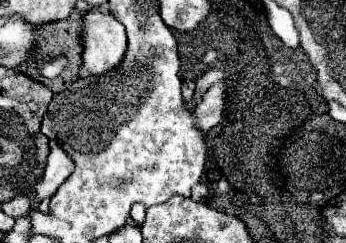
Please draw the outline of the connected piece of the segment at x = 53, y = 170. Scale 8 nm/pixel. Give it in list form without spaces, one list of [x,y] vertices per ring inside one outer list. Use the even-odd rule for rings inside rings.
[[[55,142],[51,146],[51,154],[47,158],[47,168],[43,178],[35,184],[35,192],[39,202],[45,196],[53,196],[55,190],[65,182],[65,178],[75,170],[75,162],[67,156],[67,152],[63,152],[63,148]]]

